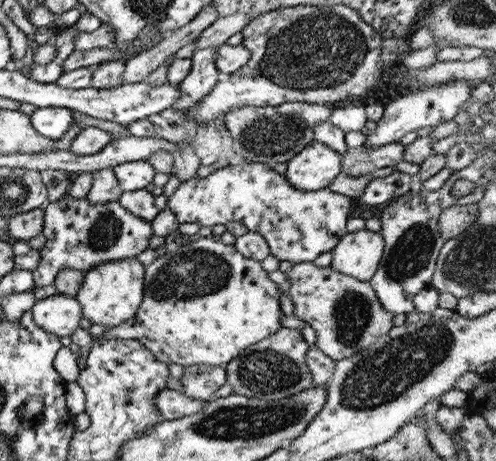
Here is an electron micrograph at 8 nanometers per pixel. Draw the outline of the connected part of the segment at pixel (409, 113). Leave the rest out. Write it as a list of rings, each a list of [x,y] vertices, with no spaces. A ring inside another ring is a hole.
[[[451,80],[435,88],[424,88],[415,94],[392,96],[391,100],[385,104],[381,118],[374,125],[370,125],[370,134],[360,148],[371,150],[377,146],[385,146],[387,143],[397,142],[401,136],[412,130],[433,128],[452,120],[453,116],[468,102],[473,84],[465,80]]]

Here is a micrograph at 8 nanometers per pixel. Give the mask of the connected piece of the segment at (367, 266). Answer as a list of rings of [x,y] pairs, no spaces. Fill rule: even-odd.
[[[367,229],[346,232],[330,250],[330,267],[341,274],[367,281],[378,267],[383,252],[383,238]]]

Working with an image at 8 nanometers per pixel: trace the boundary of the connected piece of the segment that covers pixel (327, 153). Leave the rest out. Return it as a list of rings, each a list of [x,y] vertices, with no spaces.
[[[311,141],[286,163],[287,169],[282,175],[300,191],[325,189],[341,171],[340,158],[323,143]]]

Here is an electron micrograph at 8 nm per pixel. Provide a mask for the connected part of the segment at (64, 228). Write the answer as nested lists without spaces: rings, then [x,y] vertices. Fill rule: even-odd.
[[[67,194],[55,202],[46,202],[43,206],[42,234],[45,236],[45,243],[40,249],[41,260],[38,266],[31,270],[31,280],[35,282],[33,289],[37,285],[51,285],[55,273],[62,268],[80,270],[84,273],[89,267],[105,261],[135,257],[148,248],[153,231],[149,221],[133,216],[116,200],[107,204],[89,204],[86,198],[75,199]]]

